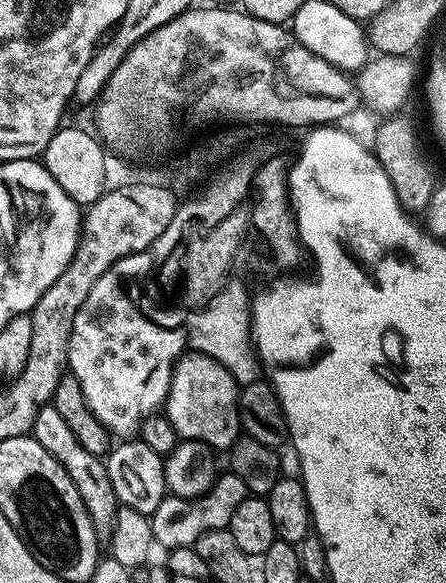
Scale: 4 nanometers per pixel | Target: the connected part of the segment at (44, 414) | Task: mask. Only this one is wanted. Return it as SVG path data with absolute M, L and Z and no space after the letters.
M46 405L39 409L31 438L39 441L39 445L43 445L43 449L47 449L47 453L51 453L51 457L55 457L55 461L59 461L59 465L63 465L63 469L67 469L71 481L75 481L75 489L79 489L79 497L83 497L83 505L89 508L91 525L95 525L95 533L101 531L97 536L98 540L109 541L115 529L119 503L117 491L113 488L113 478L105 468L105 459L83 449L79 437L75 437L75 433L71 433L71 425L67 425L67 421L63 421L59 409L55 409L52 405Z

